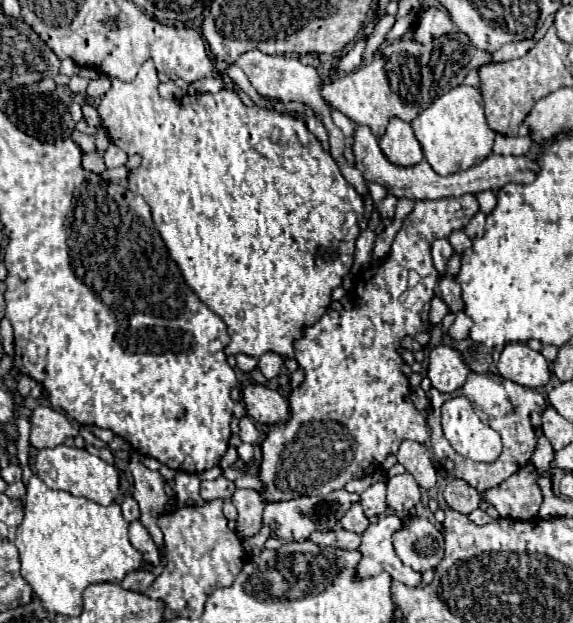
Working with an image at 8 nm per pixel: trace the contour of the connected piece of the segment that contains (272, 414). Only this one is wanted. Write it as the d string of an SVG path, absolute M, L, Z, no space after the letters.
M248 384L242 390L242 400L248 416L258 424L276 424L288 418L288 402L268 386Z

